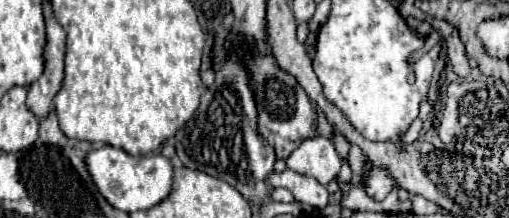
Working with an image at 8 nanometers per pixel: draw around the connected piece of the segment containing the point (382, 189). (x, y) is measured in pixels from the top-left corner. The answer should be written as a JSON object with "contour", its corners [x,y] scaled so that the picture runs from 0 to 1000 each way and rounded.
{"contour":[[[717,729],[713,766],[713,867],[737,922],[752,922],[772,867],[780,867],[788,922],[804,908],[802,881],[780,849],[776,812],[756,766],[737,766],[725,729]]]}

